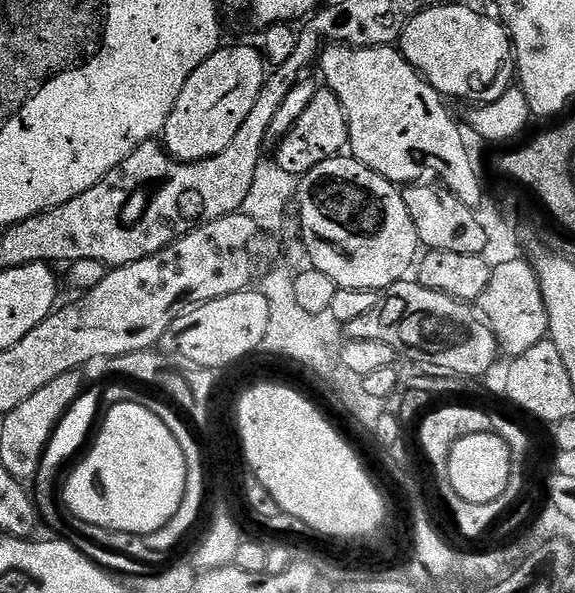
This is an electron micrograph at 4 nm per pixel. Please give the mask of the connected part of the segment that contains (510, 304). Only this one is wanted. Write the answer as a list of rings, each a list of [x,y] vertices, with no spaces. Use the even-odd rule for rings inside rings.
[[[520,256],[509,260],[509,264],[497,264],[492,266],[489,284],[481,292],[477,303],[478,313],[481,315],[487,327],[493,332],[493,336],[499,342],[499,349],[508,359],[521,356],[533,348],[533,344],[544,341],[548,337],[547,309],[541,296],[539,287],[539,277],[535,274],[535,267],[530,261],[526,262],[526,257]]]

